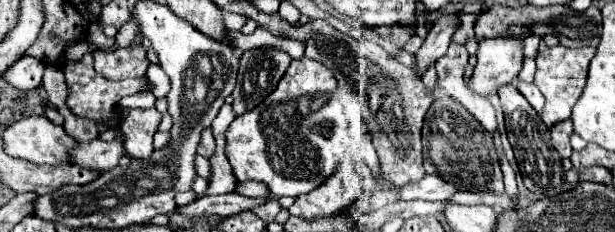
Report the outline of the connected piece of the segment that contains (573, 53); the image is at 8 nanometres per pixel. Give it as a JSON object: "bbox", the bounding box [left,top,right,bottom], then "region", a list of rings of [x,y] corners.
{"bbox":[534,45,596,127],"region":[[[554,45],[546,51],[540,51],[536,55],[536,77],[534,83],[546,97],[546,105],[542,111],[542,121],[552,127],[558,121],[570,119],[570,111],[576,105],[578,97],[582,95],[588,79],[588,65],[590,59],[596,55],[596,47],[564,47],[564,45]]]}

